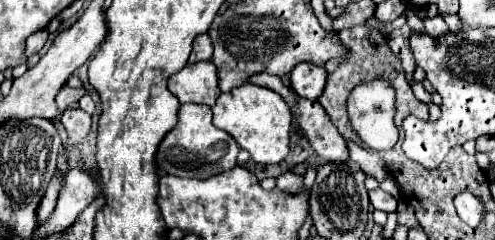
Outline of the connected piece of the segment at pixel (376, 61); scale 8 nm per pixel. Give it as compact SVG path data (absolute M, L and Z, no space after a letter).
M352 26L350 30L340 30L338 38L344 40L344 44L352 50L352 58L348 58L348 62L336 62L334 58L330 59L324 65L328 72L328 80L326 80L326 88L322 92L322 96L318 98L318 102L322 104L322 108L326 110L326 114L330 116L330 120L334 122L334 126L338 128L338 132L344 136L346 141L354 140L363 145L359 136L354 132L354 128L350 128L350 120L348 120L348 110L346 110L346 102L350 96L350 90L356 88L362 82L368 82L372 78L382 78L388 80L390 86L396 92L396 114L394 114L394 122L400 128L400 122L404 120L404 116L414 114L414 112L424 112L426 114L426 104L420 102L414 94L410 84L406 82L404 70L400 66L400 60L396 60L396 56L390 52L386 38L374 30L366 30L364 26Z

